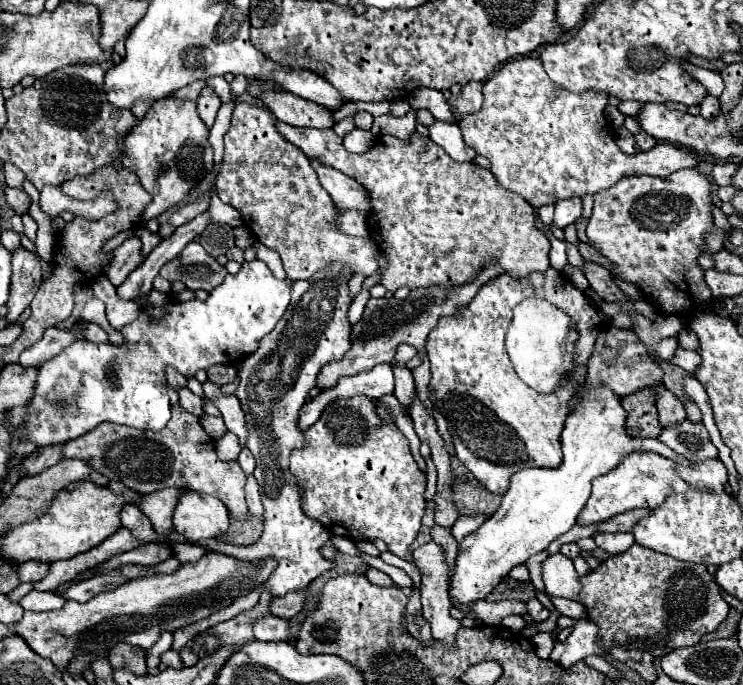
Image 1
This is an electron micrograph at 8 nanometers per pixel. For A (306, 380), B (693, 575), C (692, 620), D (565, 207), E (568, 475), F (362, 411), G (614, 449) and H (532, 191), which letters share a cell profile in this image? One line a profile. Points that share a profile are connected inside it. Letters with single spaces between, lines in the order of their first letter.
A
B C
D
E G
F
H

